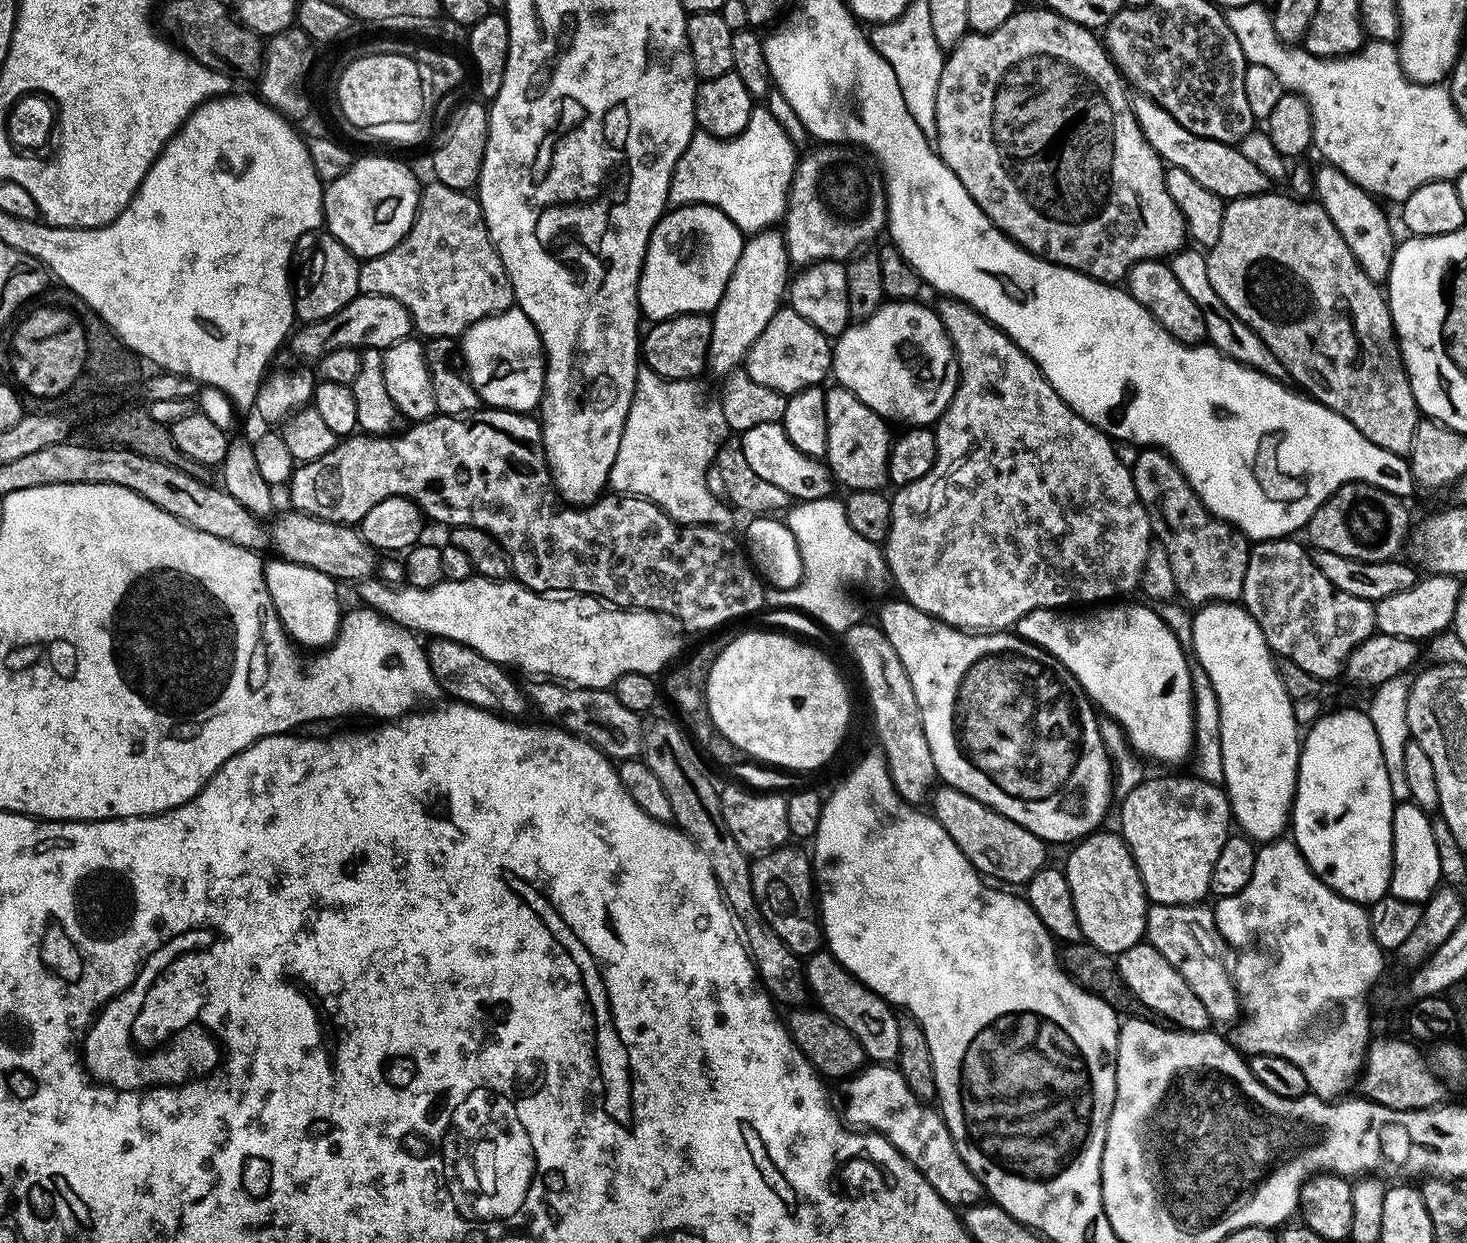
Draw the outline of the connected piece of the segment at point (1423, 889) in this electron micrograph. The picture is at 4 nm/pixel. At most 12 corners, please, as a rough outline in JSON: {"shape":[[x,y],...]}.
{"shape":[[1392,810],[1391,895],[1423,905],[1441,883],[1429,813]]}

